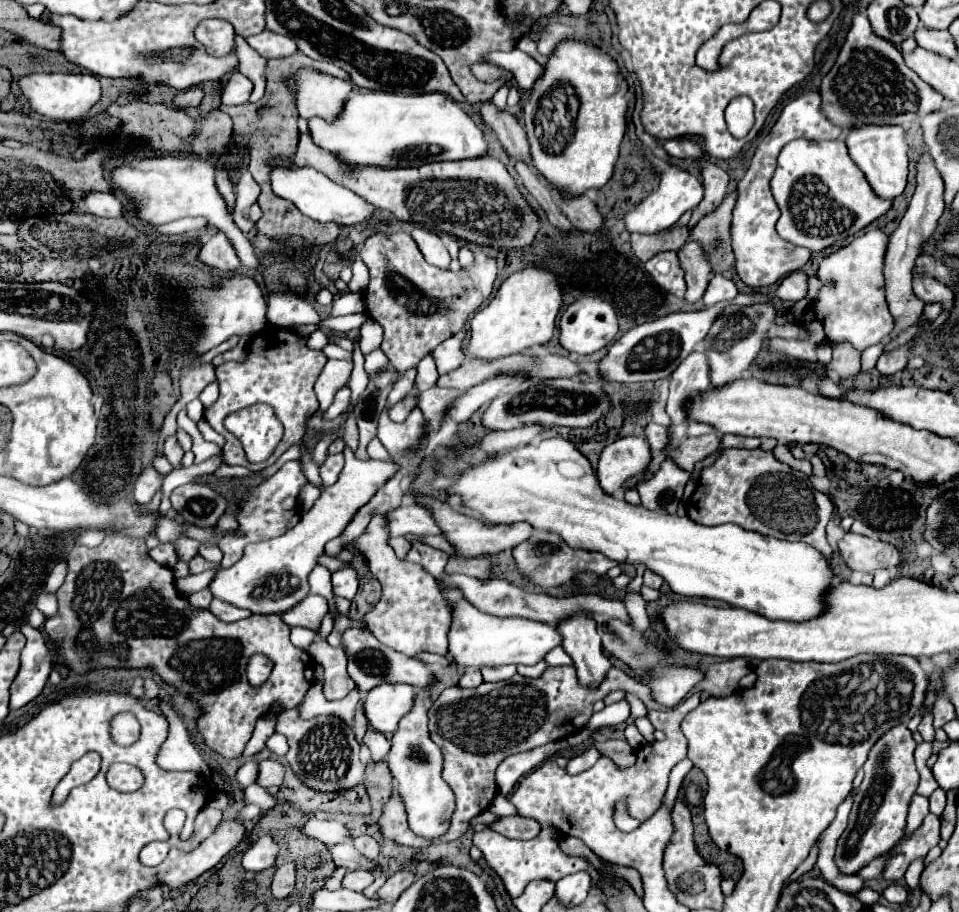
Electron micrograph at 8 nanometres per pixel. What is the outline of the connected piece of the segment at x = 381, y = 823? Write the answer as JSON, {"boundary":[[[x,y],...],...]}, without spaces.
{"boundary":[[[392,793],[390,801],[384,805],[382,815],[378,819],[378,829],[382,837],[396,841],[398,845],[408,845],[408,847],[430,847],[434,841],[424,841],[422,837],[416,837],[412,829],[408,829],[408,819],[406,819],[406,809],[404,803],[400,801],[398,793]]]}

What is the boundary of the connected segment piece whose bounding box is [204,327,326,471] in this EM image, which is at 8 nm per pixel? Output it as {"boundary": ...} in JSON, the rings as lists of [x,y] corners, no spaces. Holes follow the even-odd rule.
{"boundary":[[[268,327],[260,333],[256,333],[248,345],[248,355],[244,361],[226,361],[220,367],[216,367],[216,377],[220,385],[220,397],[216,405],[212,405],[204,419],[210,423],[214,431],[218,431],[224,439],[224,459],[228,465],[242,465],[250,471],[262,471],[270,467],[290,445],[298,443],[304,435],[304,423],[306,419],[316,411],[316,395],[314,395],[314,381],[318,379],[322,367],[326,363],[326,357],[320,351],[314,351],[306,345],[304,335],[298,335],[290,329],[278,329]],[[266,403],[274,409],[278,421],[284,425],[284,437],[282,443],[274,449],[274,455],[264,463],[250,463],[246,459],[246,453],[240,445],[240,441],[224,427],[224,417],[228,417],[234,411],[240,411],[248,405]]]}

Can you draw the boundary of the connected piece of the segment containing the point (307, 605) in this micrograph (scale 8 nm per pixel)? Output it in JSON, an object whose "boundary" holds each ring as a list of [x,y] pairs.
{"boundary":[[[308,595],[304,601],[300,601],[300,605],[296,605],[292,611],[282,613],[280,617],[284,619],[284,623],[288,625],[300,625],[300,627],[308,627],[308,629],[318,629],[322,617],[328,611],[328,601],[324,601],[324,597],[318,595]]]}

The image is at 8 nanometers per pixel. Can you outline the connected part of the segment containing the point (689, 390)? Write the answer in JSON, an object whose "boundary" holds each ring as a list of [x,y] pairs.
{"boundary":[[[694,351],[678,365],[678,369],[672,373],[672,381],[670,381],[670,395],[668,395],[666,413],[672,419],[672,425],[670,425],[670,433],[672,433],[670,445],[672,447],[676,447],[682,441],[684,431],[690,423],[684,413],[684,401],[690,399],[692,393],[704,391],[708,387],[710,387],[708,359],[704,357],[704,353]]]}

